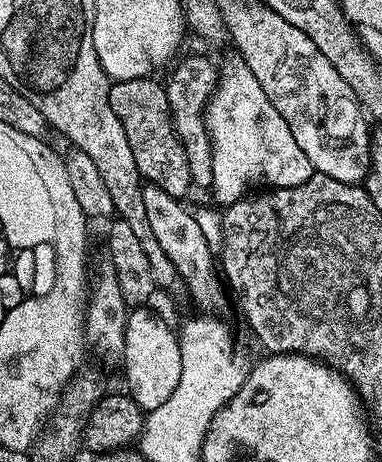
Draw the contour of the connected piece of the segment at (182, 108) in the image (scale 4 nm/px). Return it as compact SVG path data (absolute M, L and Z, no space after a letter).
M191 55L171 75L171 80L166 80L167 96L169 97L169 109L173 117L173 129L185 149L185 161L189 161L189 177L192 184L199 187L210 188L213 181L213 149L211 138L207 132L207 103L219 83L219 73L216 64L211 64L203 55Z

